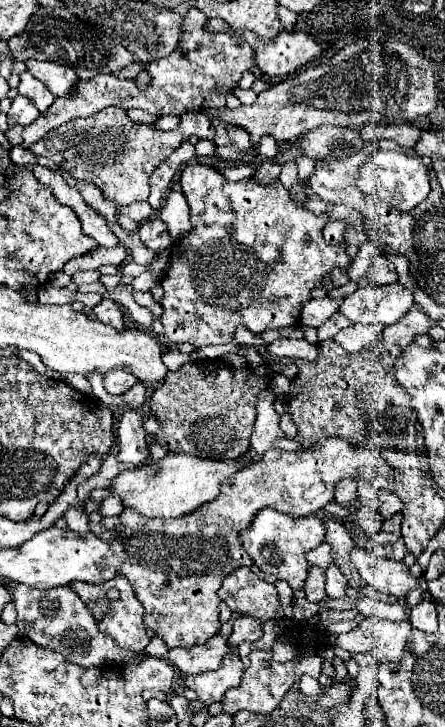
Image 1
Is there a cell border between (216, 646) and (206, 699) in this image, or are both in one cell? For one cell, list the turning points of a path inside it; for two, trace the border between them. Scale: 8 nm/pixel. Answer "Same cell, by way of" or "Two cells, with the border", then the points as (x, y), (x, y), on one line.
Two cells, with the border (186, 677), (217, 670), (222, 665), (222, 660), (224, 659), (224, 656), (230, 650)

